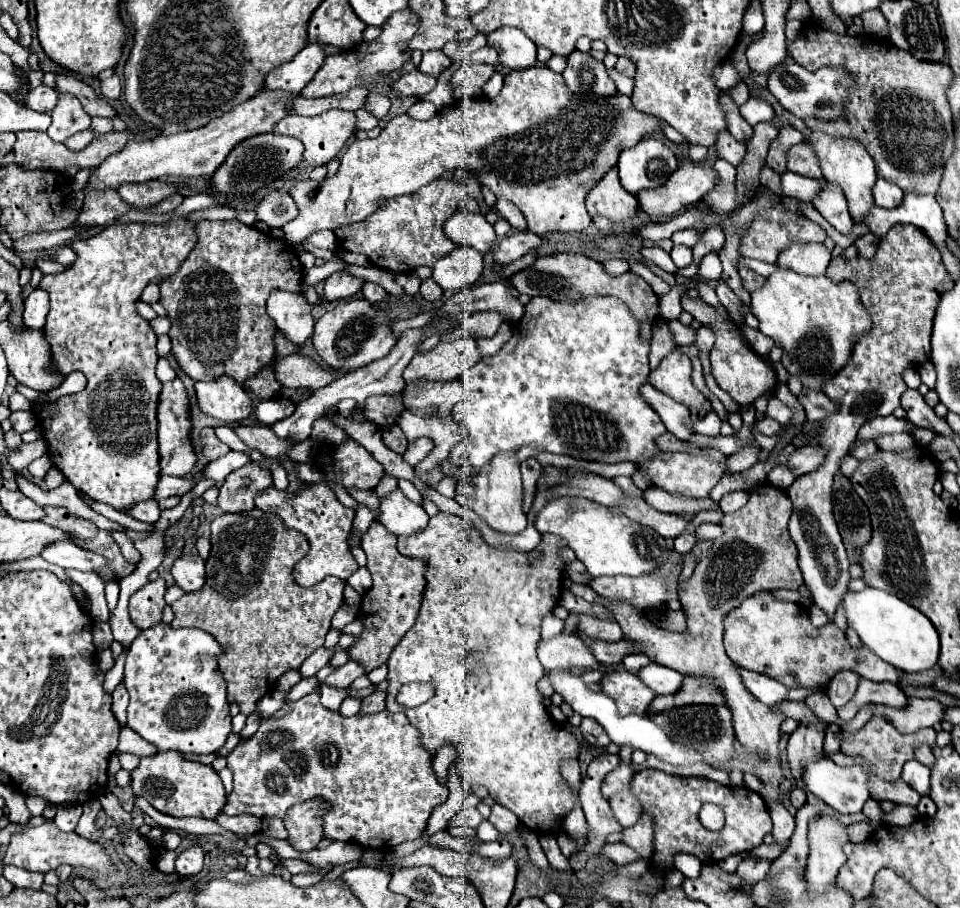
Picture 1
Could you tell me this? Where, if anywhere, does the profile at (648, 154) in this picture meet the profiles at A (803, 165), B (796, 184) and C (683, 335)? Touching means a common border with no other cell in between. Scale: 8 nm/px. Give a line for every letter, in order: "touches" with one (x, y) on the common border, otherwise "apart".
A: apart
B: apart
C: apart

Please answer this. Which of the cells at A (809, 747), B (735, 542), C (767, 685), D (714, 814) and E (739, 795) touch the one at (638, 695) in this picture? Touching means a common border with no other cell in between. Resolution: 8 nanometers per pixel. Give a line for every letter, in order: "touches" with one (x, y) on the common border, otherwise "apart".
A: apart
B: touches (649, 704)
C: apart
D: apart
E: apart

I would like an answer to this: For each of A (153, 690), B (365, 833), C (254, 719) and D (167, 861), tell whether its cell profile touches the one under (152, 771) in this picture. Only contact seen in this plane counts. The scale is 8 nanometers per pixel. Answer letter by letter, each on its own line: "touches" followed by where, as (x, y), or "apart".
A: touches (173, 750)
B: touches (224, 804)
C: apart
D: apart

